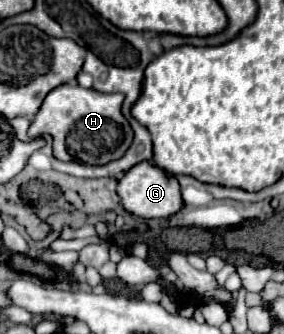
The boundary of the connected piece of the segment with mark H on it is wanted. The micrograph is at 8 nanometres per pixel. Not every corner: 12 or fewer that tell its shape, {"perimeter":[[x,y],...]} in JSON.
{"perimeter":[[71,83],[45,97],[29,137],[59,161],[121,159],[133,129],[123,93]]}

